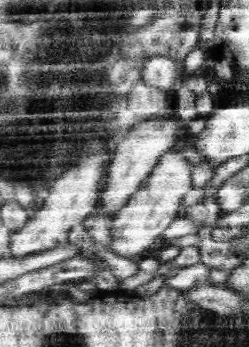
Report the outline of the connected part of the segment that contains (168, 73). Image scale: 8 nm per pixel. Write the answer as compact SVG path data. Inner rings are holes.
M156 55L146 59L141 71L141 81L145 85L172 91L180 81L181 64L171 58Z

